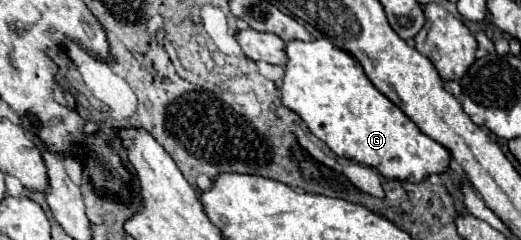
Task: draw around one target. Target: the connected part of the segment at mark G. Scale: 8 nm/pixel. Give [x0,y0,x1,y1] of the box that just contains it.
[278,37,450,183]

